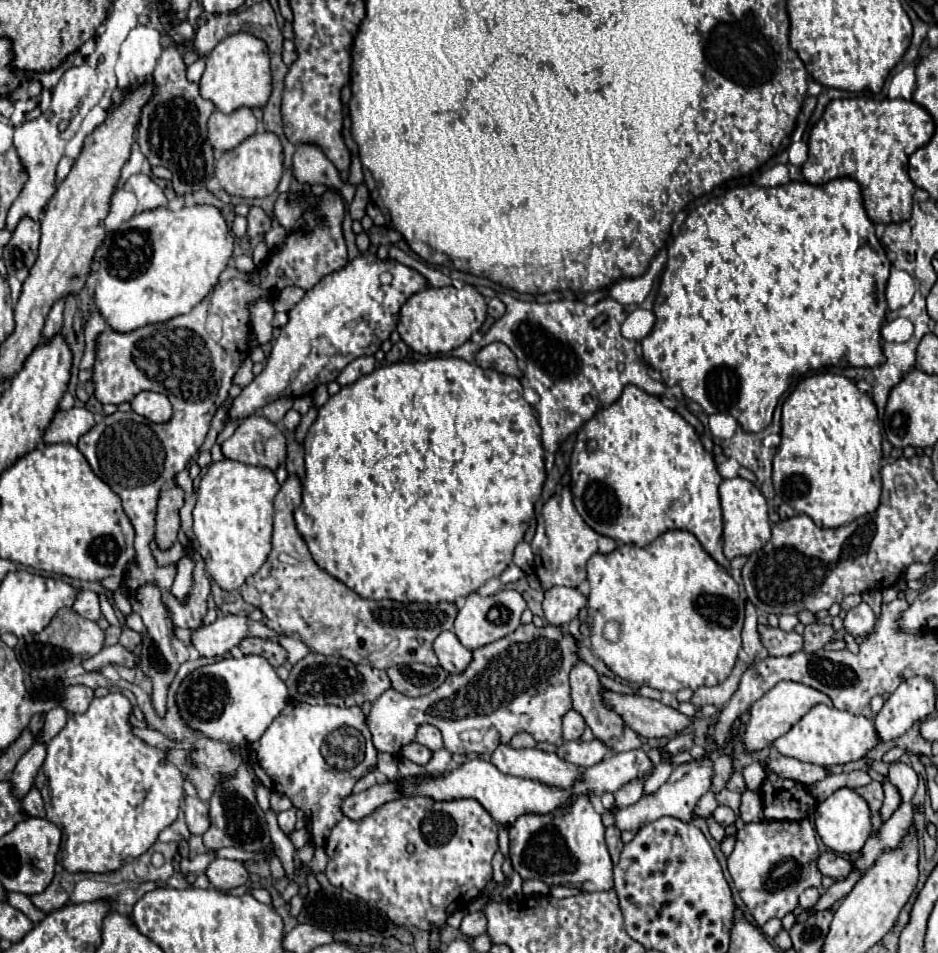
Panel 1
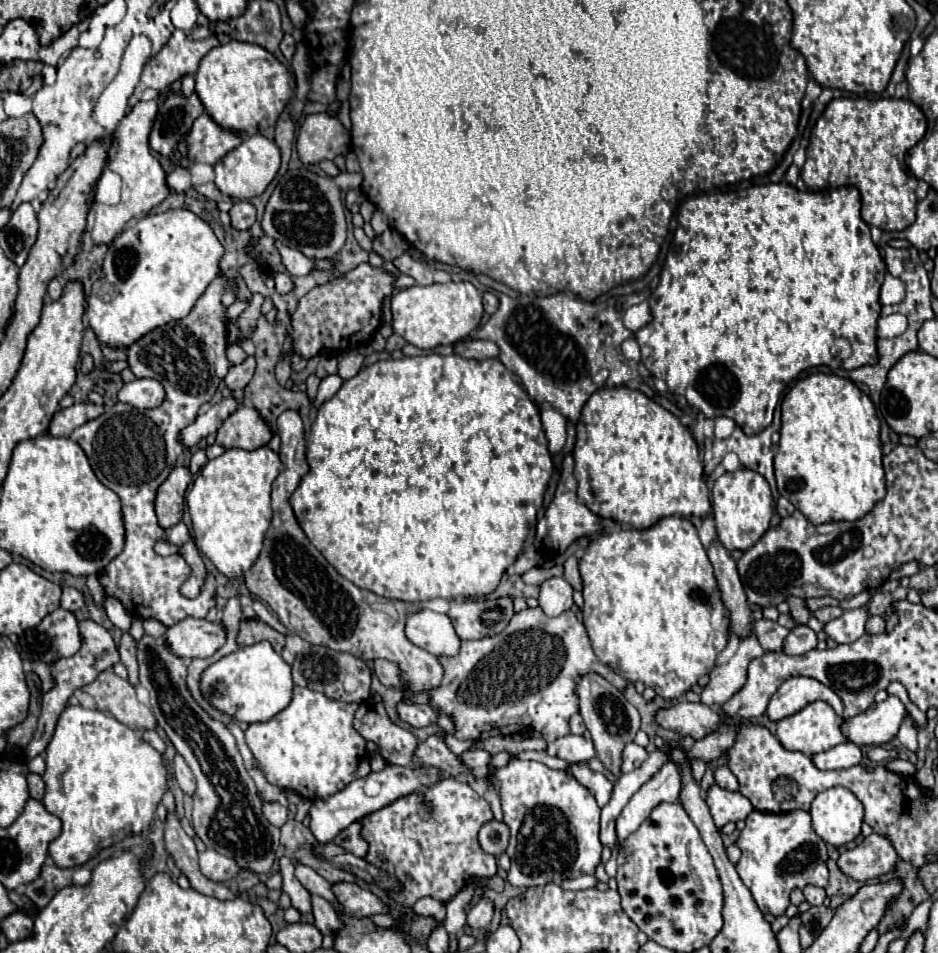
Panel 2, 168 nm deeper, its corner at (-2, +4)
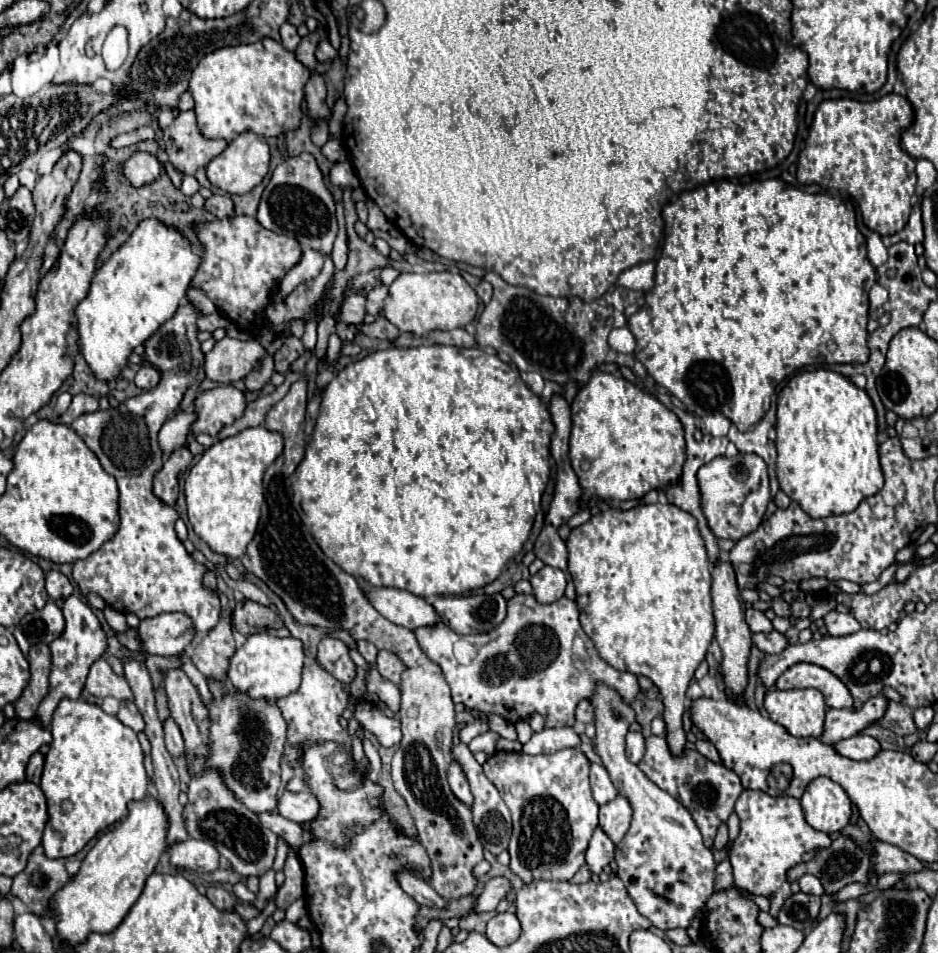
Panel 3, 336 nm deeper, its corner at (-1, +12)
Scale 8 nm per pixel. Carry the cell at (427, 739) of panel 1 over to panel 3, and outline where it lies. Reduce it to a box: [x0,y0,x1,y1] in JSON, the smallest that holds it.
[365,666,401,714]

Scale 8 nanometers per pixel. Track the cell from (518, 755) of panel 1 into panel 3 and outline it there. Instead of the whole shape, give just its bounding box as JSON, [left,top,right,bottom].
[591,764,617,804]

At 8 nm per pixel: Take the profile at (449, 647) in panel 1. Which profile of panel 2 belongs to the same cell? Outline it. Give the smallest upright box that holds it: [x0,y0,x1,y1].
[404,608,460,656]

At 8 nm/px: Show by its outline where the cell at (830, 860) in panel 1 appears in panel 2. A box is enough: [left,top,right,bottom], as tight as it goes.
[838,834,898,882]

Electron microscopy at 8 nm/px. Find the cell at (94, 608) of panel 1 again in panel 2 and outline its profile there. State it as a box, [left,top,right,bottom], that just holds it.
[60,588,84,610]

